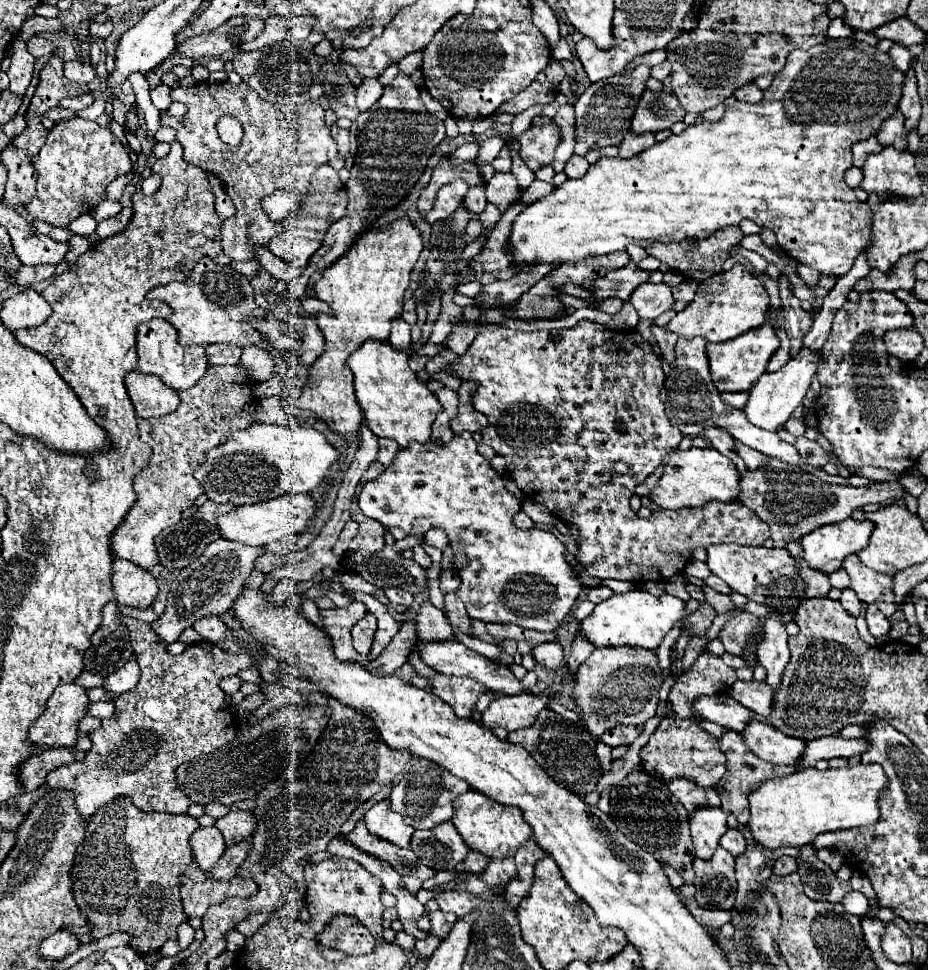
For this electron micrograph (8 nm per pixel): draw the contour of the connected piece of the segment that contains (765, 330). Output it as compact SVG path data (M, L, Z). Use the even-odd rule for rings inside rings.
M762 324L756 330L748 330L728 342L720 342L720 344L708 342L706 352L710 360L710 374L712 374L714 386L720 392L750 390L758 382L758 378L766 372L766 366L778 346L780 346L780 340L776 338L776 330L772 328L772 324Z

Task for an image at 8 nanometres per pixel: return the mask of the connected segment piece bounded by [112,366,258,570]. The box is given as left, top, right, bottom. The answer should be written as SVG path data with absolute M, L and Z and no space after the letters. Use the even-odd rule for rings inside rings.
M208 366L206 376L196 386L180 392L180 406L176 412L160 416L160 418L152 418L152 420L138 418L140 438L152 448L152 458L146 468L146 474L140 474L134 480L134 490L138 496L134 508L128 512L128 518L112 534L112 552L116 558L130 560L130 562L142 566L144 570L152 570L158 564L156 536L164 528L174 526L182 518L180 514L186 508L190 508L200 494L204 494L204 488L196 482L194 472L196 472L196 466L200 466L200 462L204 462L206 450L222 444L224 438L232 430L252 426L252 414L256 412L256 406L258 406L258 398L254 394L256 384L258 382L252 378L252 372L244 366Z

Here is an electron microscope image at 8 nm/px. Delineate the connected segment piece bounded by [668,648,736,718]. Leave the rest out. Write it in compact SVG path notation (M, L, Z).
M704 648L700 656L694 660L694 664L672 686L668 700L680 718L690 718L690 704L698 696L726 694L730 692L734 682L736 670L726 666L720 656L714 656L708 648Z

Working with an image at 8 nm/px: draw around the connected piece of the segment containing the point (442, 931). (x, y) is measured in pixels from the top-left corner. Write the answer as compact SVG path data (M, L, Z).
M434 910L434 912L430 912L430 922L432 922L432 930L430 932L440 936L440 938L444 938L450 932L450 928L454 926L456 920L458 920L458 916L454 912Z

